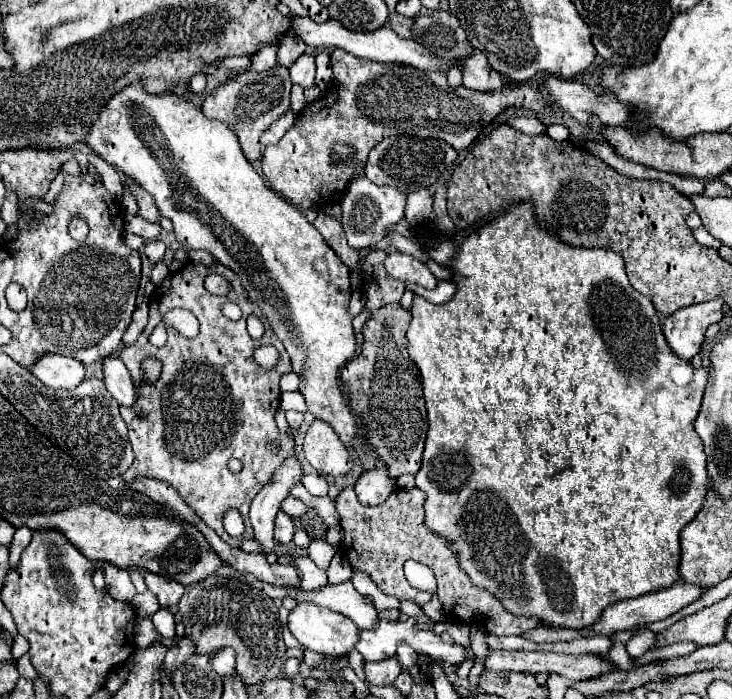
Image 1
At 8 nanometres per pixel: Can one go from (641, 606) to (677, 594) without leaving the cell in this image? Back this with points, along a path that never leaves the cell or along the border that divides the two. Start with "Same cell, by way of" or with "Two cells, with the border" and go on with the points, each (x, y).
Same cell, by way of (659, 604)

